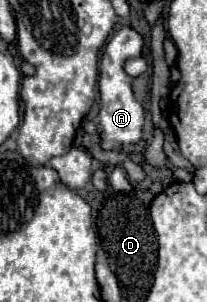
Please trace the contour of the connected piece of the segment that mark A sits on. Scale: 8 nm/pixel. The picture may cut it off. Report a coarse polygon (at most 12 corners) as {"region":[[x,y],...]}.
{"region":[[119,27],[99,69],[101,149],[141,139],[143,107],[123,71],[143,39]]}

